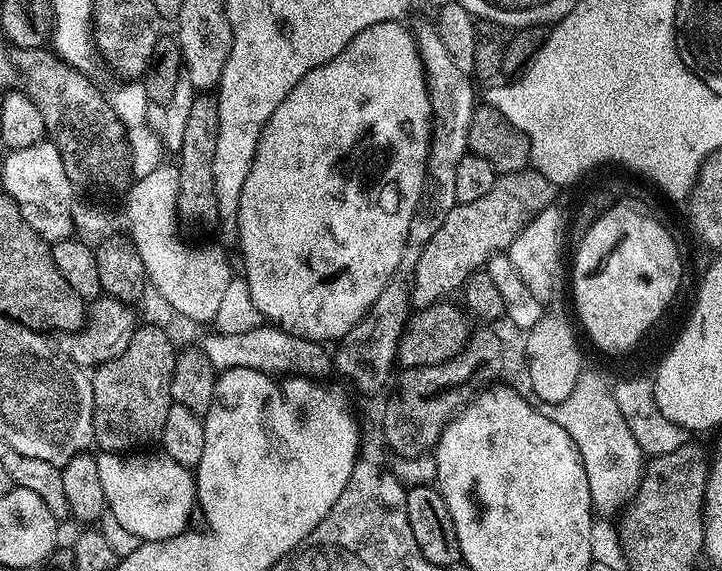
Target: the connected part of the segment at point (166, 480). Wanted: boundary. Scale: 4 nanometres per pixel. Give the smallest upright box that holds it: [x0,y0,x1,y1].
[96,452,198,541]

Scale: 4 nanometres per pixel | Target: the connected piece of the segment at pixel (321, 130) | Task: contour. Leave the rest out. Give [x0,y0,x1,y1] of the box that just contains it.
[234,20,431,342]

